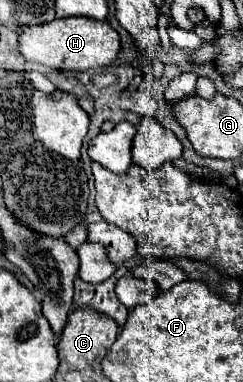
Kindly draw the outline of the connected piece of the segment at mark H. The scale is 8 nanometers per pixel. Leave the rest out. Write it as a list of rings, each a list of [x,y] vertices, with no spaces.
[[[65,17],[45,25],[23,27],[19,33],[19,49],[27,61],[35,61],[51,69],[89,71],[113,65],[121,51],[121,41],[119,33],[107,21],[97,21],[91,17]]]

